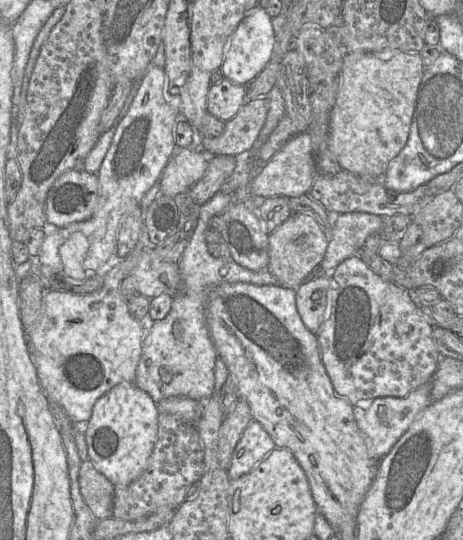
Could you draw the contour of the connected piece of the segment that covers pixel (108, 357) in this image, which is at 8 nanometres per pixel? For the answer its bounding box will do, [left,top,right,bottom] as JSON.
[27,229,149,422]

